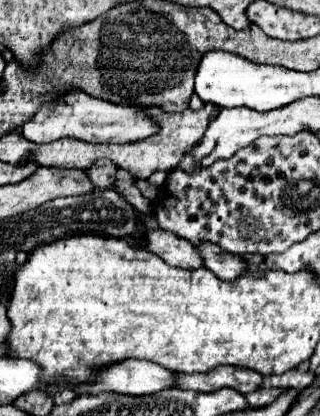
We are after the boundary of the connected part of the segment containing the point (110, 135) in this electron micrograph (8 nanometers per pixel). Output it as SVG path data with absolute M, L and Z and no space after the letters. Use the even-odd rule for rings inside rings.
M69 90L53 108L43 106L25 126L23 136L35 144L47 144L61 138L77 138L85 142L113 142L113 144L127 144L145 140L157 134L157 122L149 118L143 110L133 106L117 106L105 102L101 98L93 98L81 90Z

